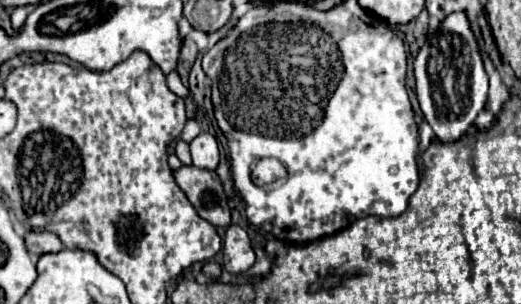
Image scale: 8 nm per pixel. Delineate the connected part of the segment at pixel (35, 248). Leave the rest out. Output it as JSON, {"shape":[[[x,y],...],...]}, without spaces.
{"shape":[[[30,230],[30,232],[26,232],[24,240],[26,240],[26,248],[36,256],[46,254],[46,252],[62,250],[60,238],[56,238],[56,234],[52,234],[52,232],[34,232],[34,230]]]}

